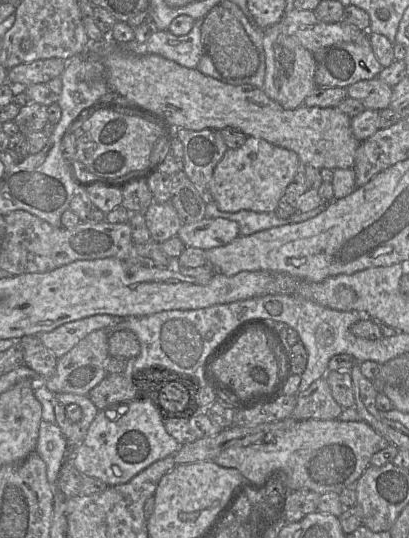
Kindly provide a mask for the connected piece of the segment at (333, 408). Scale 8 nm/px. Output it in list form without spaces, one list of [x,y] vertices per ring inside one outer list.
[[[320,378],[308,389],[298,392],[297,404],[291,415],[297,421],[307,419],[338,419],[343,408],[334,400],[326,378]]]

